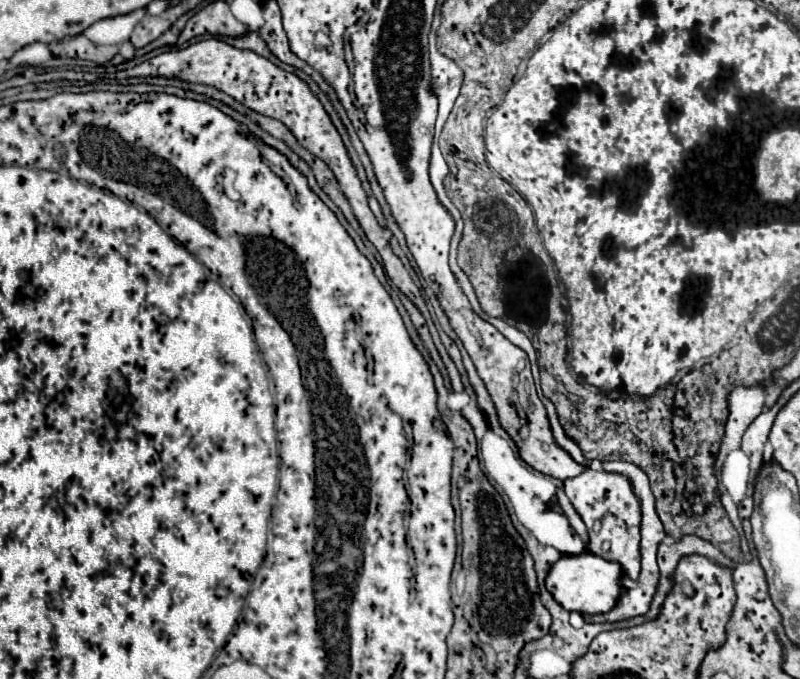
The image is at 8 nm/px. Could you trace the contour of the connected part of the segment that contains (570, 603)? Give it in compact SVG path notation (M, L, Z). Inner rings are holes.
M581 553L581 555L563 555L549 571L545 583L547 589L553 593L555 601L561 603L567 611L579 611L583 615L597 615L607 613L615 607L617 599L623 593L623 587L619 583L623 575L623 567L619 563L601 559L593 553Z

